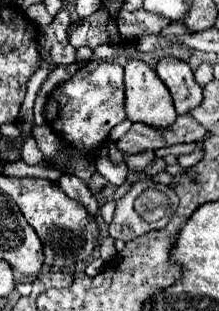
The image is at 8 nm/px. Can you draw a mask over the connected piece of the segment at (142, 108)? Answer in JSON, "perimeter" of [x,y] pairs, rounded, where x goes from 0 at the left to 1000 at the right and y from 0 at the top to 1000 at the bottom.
{"perimeter":[[[589,193],[571,212],[571,360],[598,392],[653,392],[689,412],[763,412],[808,379],[772,289],[744,277],[726,244],[644,193]]]}

